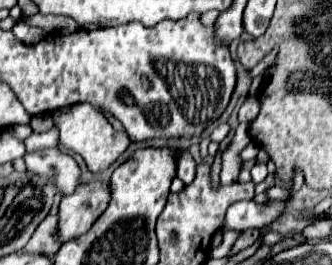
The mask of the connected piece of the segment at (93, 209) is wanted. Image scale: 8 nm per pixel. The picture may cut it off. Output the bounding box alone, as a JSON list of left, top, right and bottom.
[54,181,110,243]

